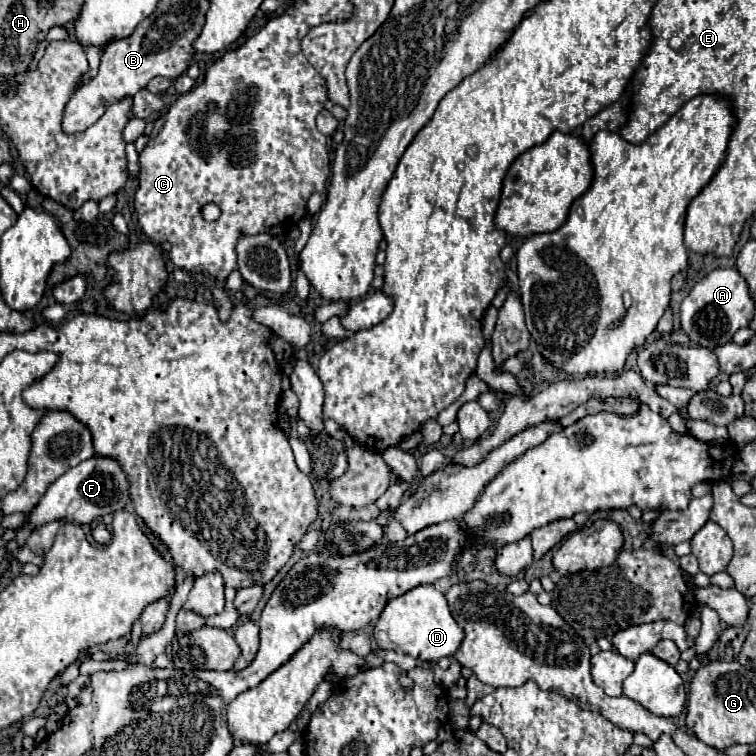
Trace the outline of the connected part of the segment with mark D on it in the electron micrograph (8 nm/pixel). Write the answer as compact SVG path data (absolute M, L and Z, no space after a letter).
M433 584L417 586L389 600L373 630L373 640L377 648L395 650L427 662L437 662L441 658L453 656L461 646L463 636L465 636L463 630L457 626L457 622L449 614L449 606L445 602L443 592L439 592Z

